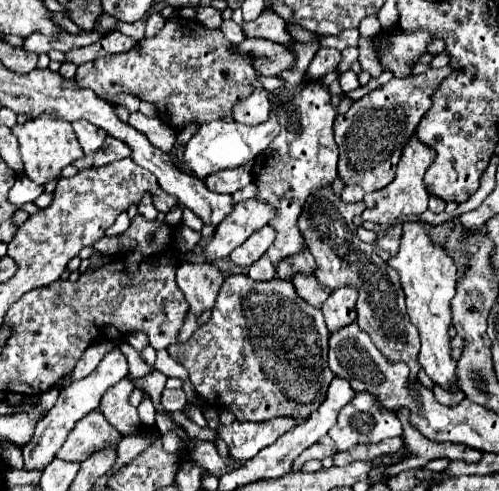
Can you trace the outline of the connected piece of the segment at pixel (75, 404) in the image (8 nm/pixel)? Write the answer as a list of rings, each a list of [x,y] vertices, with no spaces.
[[[114,347],[112,351],[106,353],[106,357],[100,361],[100,365],[86,379],[72,381],[68,387],[64,387],[60,391],[60,397],[58,397],[56,405],[44,415],[44,419],[40,423],[36,423],[36,429],[34,429],[32,439],[22,447],[24,469],[26,471],[34,471],[34,469],[44,471],[50,465],[50,461],[54,459],[54,453],[66,441],[66,437],[68,437],[70,429],[76,425],[76,421],[80,421],[84,415],[88,415],[92,409],[96,409],[100,405],[100,397],[104,395],[104,391],[108,387],[112,387],[114,383],[118,383],[120,379],[124,379],[126,375],[128,375],[126,357],[120,351],[120,347]]]

